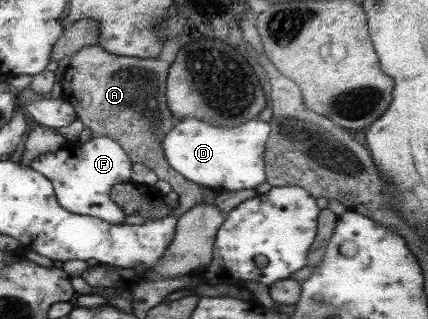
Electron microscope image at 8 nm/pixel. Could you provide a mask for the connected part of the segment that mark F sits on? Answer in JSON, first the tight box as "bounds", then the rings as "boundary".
{"bounds":[29,137,131,225],"boundary":[[[91,137],[85,142],[68,142],[54,153],[37,155],[29,165],[34,171],[48,178],[53,185],[56,202],[72,214],[101,219],[112,225],[122,224],[125,213],[109,198],[109,191],[114,184],[130,181],[131,161],[124,150],[108,137]]]}

